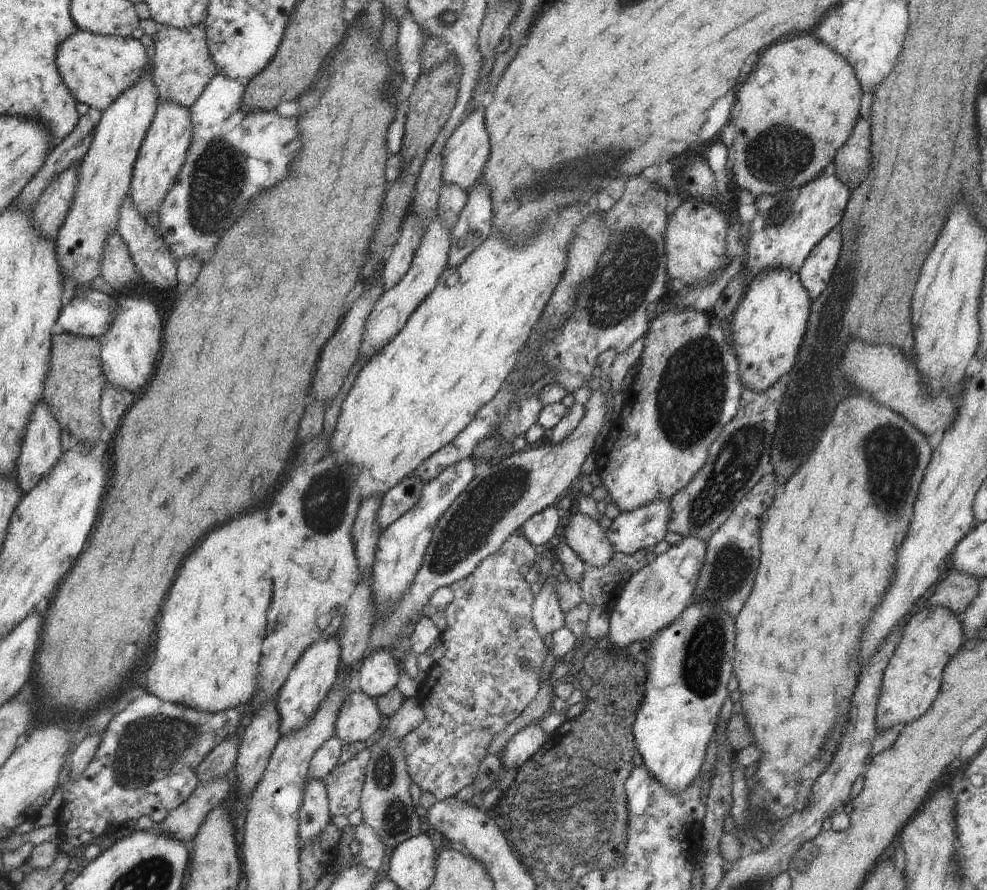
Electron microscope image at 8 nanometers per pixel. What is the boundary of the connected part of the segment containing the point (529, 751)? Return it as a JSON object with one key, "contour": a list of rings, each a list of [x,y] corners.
{"contour":[[[539,722],[514,734],[501,756],[504,771],[518,768],[533,760],[535,753],[547,742],[548,735]]]}

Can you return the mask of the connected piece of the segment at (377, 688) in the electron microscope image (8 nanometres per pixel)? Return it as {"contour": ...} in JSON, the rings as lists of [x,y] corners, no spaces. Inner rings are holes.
{"contour":[[[374,650],[361,661],[357,672],[357,688],[372,700],[388,694],[399,684],[401,666],[392,658],[388,650]]]}

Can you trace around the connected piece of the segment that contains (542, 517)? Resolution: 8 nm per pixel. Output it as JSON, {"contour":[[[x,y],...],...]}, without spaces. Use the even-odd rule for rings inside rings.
{"contour":[[[555,504],[534,514],[528,518],[527,522],[519,529],[519,532],[532,542],[532,545],[544,546],[547,543],[554,543],[556,539],[556,530],[558,530],[560,518],[558,517],[558,505]]]}

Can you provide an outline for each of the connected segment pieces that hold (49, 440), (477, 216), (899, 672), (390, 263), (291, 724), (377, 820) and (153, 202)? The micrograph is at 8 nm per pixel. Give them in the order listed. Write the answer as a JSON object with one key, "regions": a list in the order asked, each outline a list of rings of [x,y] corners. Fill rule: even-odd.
{"regions":[[[[38,400],[34,408],[32,408],[32,416],[28,418],[28,424],[26,424],[26,430],[24,430],[20,454],[18,454],[14,471],[14,478],[20,484],[24,494],[32,490],[52,470],[56,460],[62,454],[60,424],[54,418],[54,412],[48,410],[46,402]]],[[[479,181],[468,190],[468,202],[452,229],[452,248],[448,254],[448,266],[458,266],[488,236],[492,228],[492,200],[490,190]]],[[[926,606],[908,620],[883,673],[882,690],[876,708],[877,731],[909,725],[928,712],[938,695],[948,660],[966,640],[963,630],[961,618],[944,606]]],[[[416,214],[410,215],[400,228],[400,236],[392,243],[386,260],[380,268],[384,280],[384,291],[391,290],[410,269],[414,254],[421,246],[424,226]]],[[[338,634],[330,636],[330,638],[318,638],[316,642],[312,642],[308,646],[308,650],[298,658],[298,661],[282,688],[278,690],[276,708],[280,714],[280,734],[286,736],[292,730],[300,730],[302,726],[308,724],[308,720],[312,718],[312,714],[316,714],[318,706],[321,706],[322,700],[328,696],[328,692],[332,689],[336,678],[338,678],[338,666],[340,666],[340,640]]],[[[380,733],[369,743],[371,758],[366,764],[365,782],[360,798],[359,810],[362,824],[372,828],[384,847],[396,848],[408,838],[421,834],[421,820],[415,812],[409,787],[413,784],[408,776],[404,754],[400,748],[401,740]]],[[[159,102],[154,121],[140,146],[129,191],[132,204],[142,216],[160,210],[162,200],[172,190],[172,184],[184,165],[192,134],[192,118],[188,108],[178,106],[176,102]]]]}

